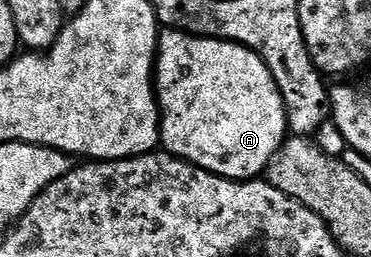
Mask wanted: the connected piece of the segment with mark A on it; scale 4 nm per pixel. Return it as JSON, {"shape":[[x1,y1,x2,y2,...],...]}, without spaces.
{"shape":[[163,29,158,35,156,97,160,111,160,142,165,153,181,158,183,162,191,162,192,165,199,166,201,170,219,174,221,178,231,178,234,182,248,182,265,175,274,155,277,154,282,143,287,141,288,138,286,106,282,103,282,94,278,91,272,72,266,67,264,60,255,50,249,50,238,42,228,42,224,38,203,38,196,34,187,34,184,30]]}

